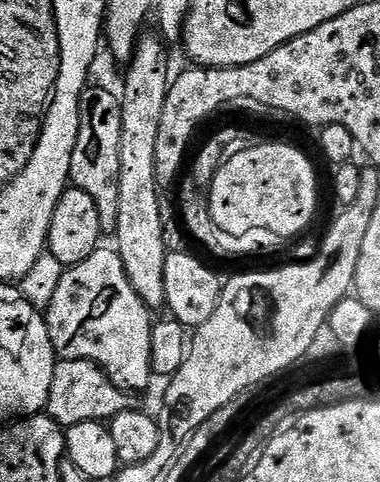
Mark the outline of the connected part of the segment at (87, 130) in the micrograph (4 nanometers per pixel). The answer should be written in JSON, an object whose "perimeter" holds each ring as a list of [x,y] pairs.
{"perimeter":[[[85,88],[80,96],[80,129],[78,142],[72,151],[71,183],[80,188],[98,206],[100,227],[105,233],[115,233],[118,222],[118,142],[122,134],[120,97],[108,88]]]}

